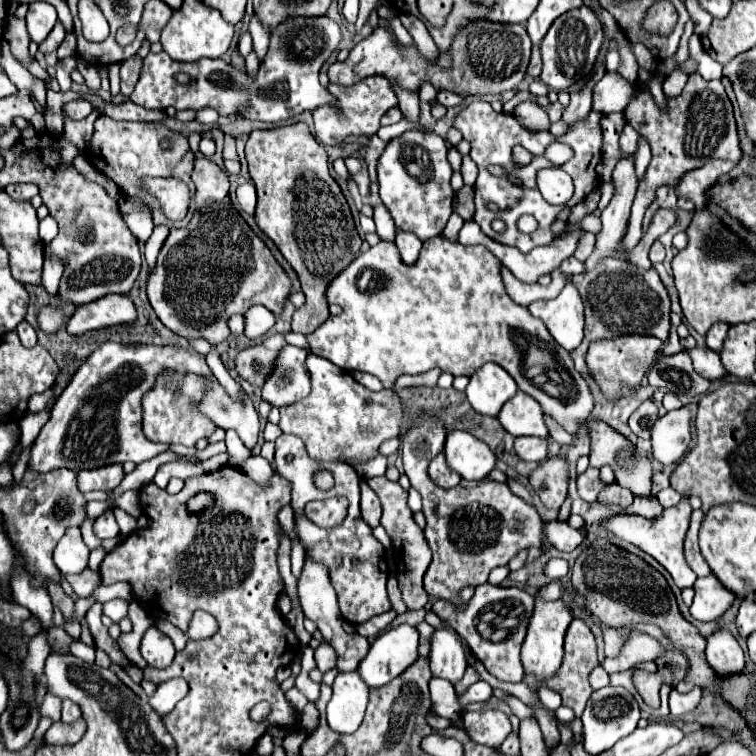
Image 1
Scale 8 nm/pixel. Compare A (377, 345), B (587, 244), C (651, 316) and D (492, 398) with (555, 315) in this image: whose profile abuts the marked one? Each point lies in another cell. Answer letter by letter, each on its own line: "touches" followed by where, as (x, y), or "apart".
A: touches (547, 329)
B: apart
C: touches (583, 306)
D: apart

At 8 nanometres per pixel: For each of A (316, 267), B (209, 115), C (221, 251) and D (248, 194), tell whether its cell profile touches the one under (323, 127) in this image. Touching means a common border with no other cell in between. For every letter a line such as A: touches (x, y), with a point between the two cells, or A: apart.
A: touches (316, 139)
B: apart
C: apart
D: apart

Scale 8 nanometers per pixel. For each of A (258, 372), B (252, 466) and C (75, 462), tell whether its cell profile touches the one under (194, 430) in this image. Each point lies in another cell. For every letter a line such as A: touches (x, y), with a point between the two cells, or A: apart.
A: apart
B: apart
C: touches (150, 389)

